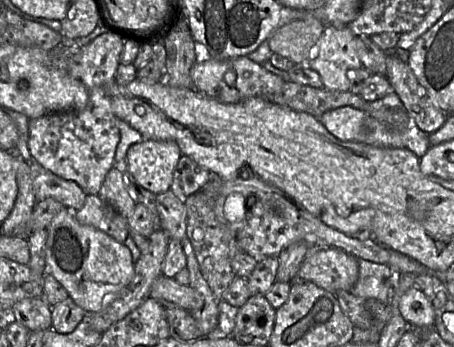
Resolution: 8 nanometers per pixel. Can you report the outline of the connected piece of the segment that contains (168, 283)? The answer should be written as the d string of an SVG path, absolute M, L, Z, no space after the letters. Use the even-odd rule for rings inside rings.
M161 275L155 280L150 291L150 298L155 299L165 308L182 308L188 312L201 310L203 298L189 285L181 285L172 278Z

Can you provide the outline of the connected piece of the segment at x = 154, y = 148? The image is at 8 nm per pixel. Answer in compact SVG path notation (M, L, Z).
M143 140L129 147L127 169L140 186L158 195L171 188L181 155L173 140Z

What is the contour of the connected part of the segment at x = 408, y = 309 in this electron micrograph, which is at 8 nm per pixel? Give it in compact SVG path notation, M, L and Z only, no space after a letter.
M411 288L398 301L398 310L405 321L417 329L434 328L435 312L427 296Z

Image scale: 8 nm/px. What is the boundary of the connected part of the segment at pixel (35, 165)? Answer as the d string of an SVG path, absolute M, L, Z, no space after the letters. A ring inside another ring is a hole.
M33 159L29 162L29 168L37 202L53 198L73 212L84 205L88 195L76 182L52 173Z

